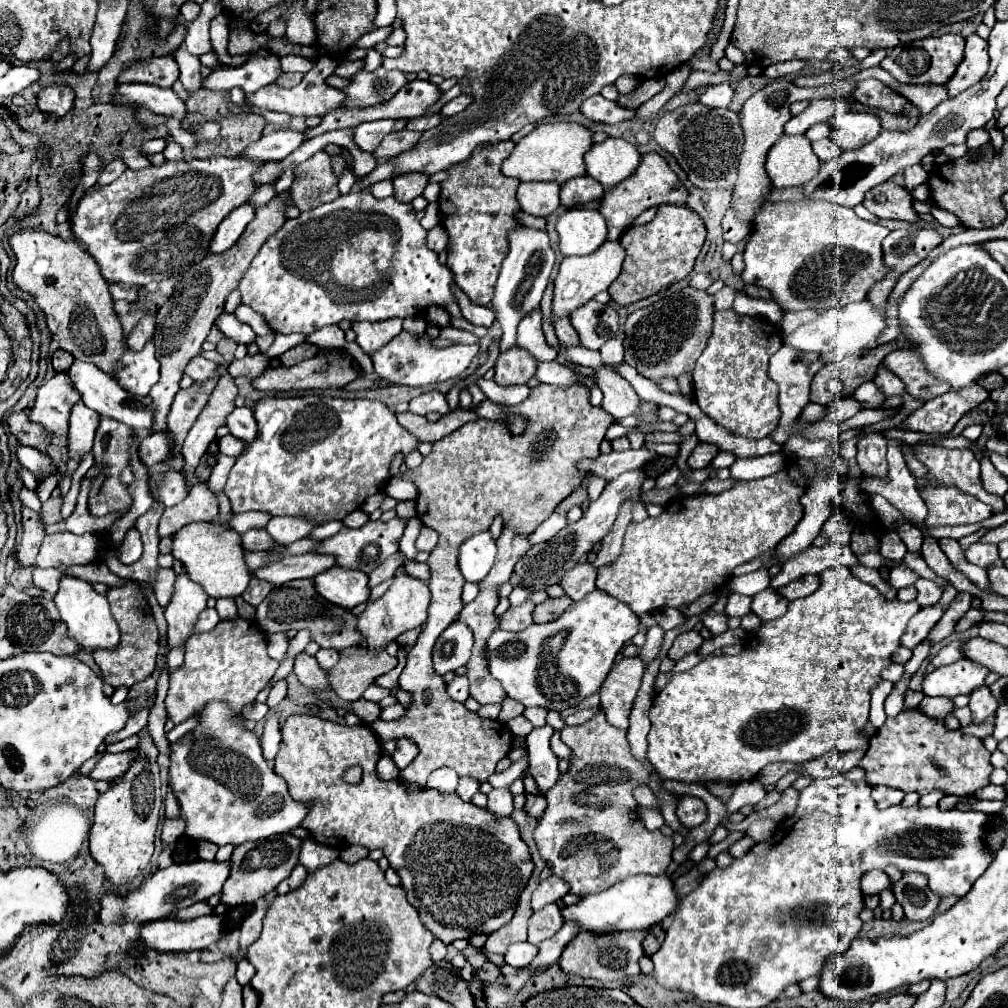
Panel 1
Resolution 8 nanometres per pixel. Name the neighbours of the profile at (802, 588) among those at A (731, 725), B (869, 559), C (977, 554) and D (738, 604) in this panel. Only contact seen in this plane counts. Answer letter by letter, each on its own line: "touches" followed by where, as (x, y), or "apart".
A: touches (810, 593)
B: apart
C: apart
D: apart

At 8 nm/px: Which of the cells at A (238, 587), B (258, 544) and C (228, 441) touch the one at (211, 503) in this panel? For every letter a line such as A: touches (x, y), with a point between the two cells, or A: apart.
A: touches (193, 521)
B: apart
C: apart

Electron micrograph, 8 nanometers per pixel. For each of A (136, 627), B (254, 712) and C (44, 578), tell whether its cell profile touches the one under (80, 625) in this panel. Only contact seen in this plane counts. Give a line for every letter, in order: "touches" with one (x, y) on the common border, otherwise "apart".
A: touches (117, 625)
B: apart
C: touches (57, 585)

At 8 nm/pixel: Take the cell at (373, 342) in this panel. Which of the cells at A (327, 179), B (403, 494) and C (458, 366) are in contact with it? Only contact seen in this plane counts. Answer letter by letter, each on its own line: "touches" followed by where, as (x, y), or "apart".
A: apart
B: apart
C: touches (385, 342)

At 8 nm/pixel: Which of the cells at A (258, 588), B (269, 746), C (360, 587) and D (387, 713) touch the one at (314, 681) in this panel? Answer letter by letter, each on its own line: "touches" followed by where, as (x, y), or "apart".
A: apart
B: apart
C: apart
D: apart

